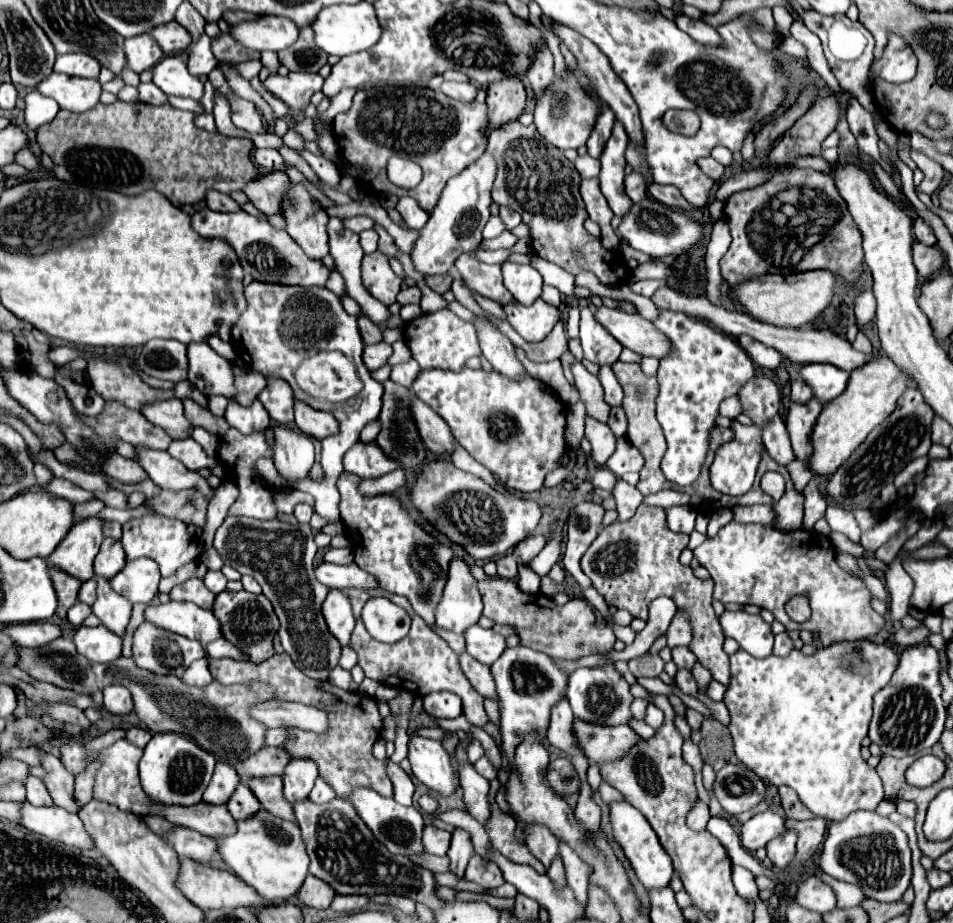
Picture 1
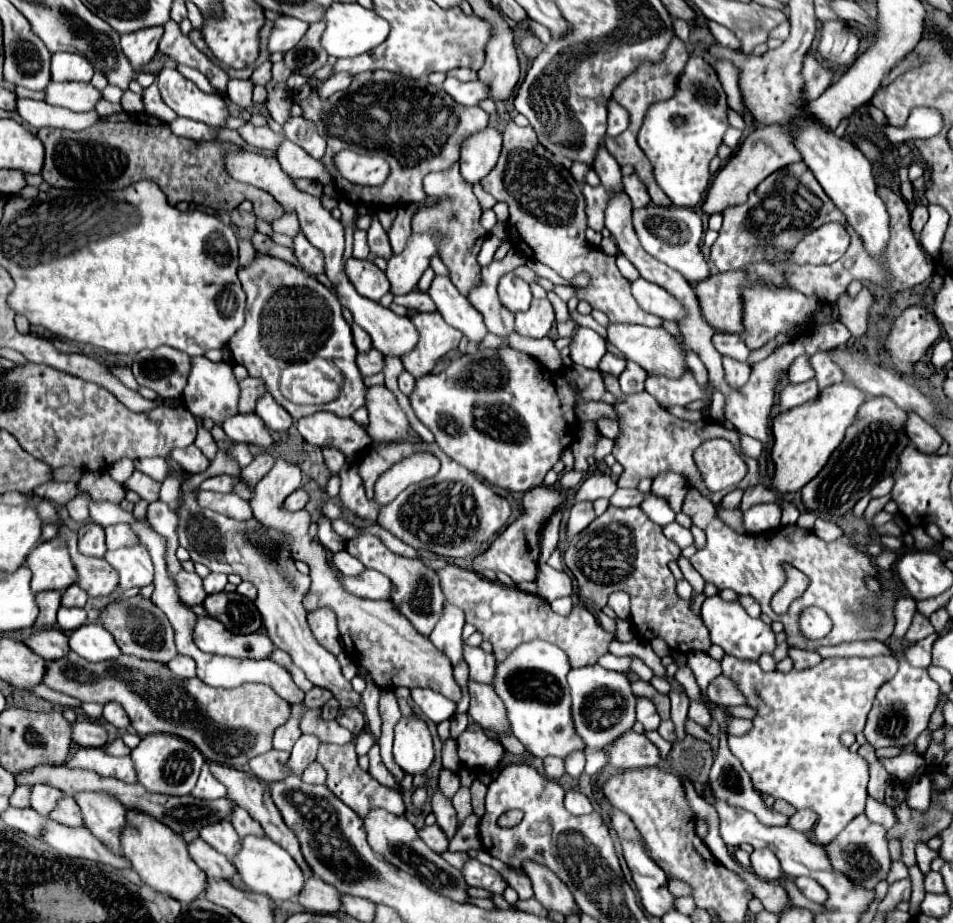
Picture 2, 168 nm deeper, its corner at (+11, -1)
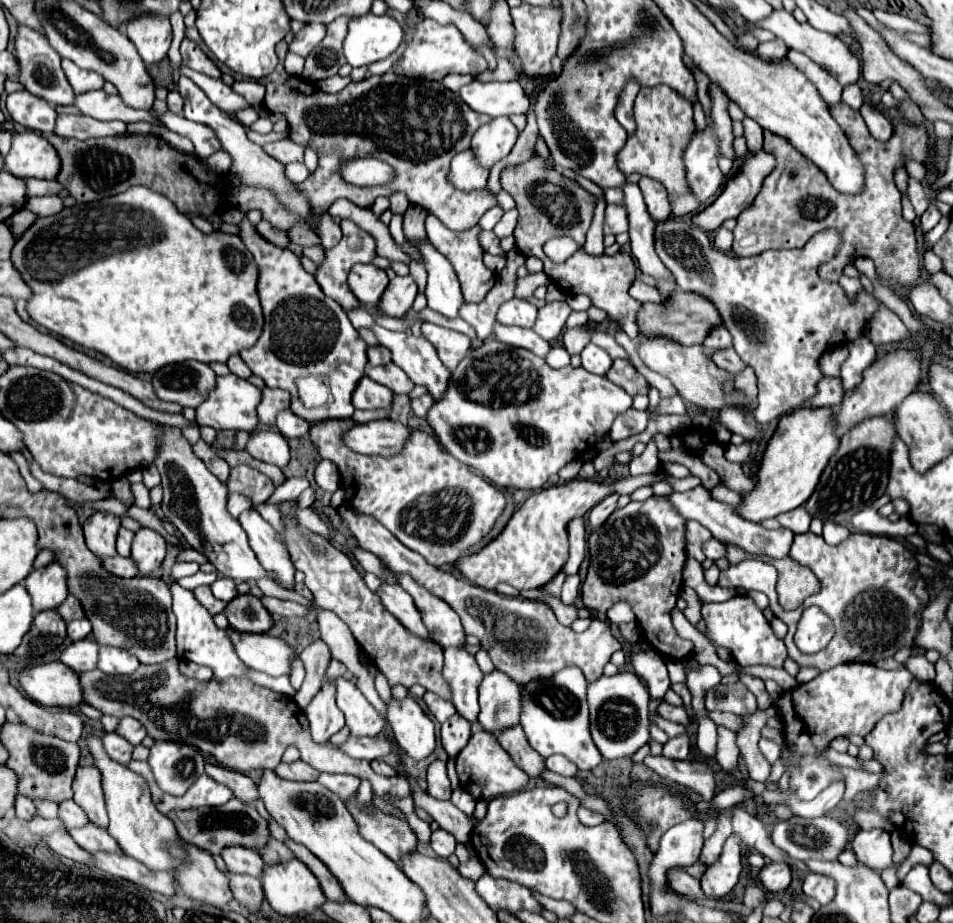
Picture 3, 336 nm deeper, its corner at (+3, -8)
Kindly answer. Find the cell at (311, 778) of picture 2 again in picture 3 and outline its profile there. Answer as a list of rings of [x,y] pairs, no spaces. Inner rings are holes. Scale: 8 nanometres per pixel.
[[[319,774],[317,778],[319,784],[323,784],[325,788],[333,790],[335,794],[339,794],[343,800],[347,800],[359,786],[359,778],[355,776],[345,776],[345,774]]]

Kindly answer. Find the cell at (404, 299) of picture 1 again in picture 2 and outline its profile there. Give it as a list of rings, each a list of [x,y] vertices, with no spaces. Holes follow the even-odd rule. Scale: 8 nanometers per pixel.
[[[411,291],[403,297],[395,297],[393,303],[397,305],[405,305],[407,309],[415,309],[419,313],[433,313],[435,307],[433,307],[433,301],[429,299],[427,293],[417,293],[417,291]]]

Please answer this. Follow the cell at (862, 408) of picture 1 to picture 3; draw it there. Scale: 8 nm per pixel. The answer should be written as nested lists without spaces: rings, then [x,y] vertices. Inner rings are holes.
[[[797,408],[781,416],[777,430],[763,454],[757,486],[753,492],[743,494],[743,506],[737,512],[741,512],[745,520],[761,522],[805,504],[819,484],[821,472],[829,464],[833,452],[837,452],[837,446],[839,432],[833,408]]]

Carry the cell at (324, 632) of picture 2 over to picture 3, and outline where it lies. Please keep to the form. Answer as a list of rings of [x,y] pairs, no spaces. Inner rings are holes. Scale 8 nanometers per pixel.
[[[321,638],[311,642],[299,656],[305,664],[307,676],[305,676],[301,690],[297,692],[297,704],[301,708],[307,708],[307,704],[313,700],[313,696],[321,690],[321,676],[325,674],[333,656],[331,656],[329,646]]]

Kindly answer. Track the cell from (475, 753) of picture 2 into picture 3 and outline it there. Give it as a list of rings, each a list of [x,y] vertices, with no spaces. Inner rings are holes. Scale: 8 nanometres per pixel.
[[[475,732],[469,738],[469,744],[457,756],[457,774],[461,780],[461,788],[475,796],[475,800],[489,800],[493,796],[499,796],[501,792],[519,792],[529,782],[529,776],[497,744],[491,732]]]

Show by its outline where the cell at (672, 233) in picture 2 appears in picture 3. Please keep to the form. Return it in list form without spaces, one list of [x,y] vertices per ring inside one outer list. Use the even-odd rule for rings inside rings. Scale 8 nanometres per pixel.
[[[667,218],[663,222],[657,222],[655,226],[657,256],[673,274],[679,288],[685,292],[701,292],[717,304],[717,310],[725,320],[725,328],[733,336],[735,352],[741,356],[741,360],[745,360],[747,366],[755,370],[759,384],[755,420],[759,424],[767,424],[809,400],[815,392],[817,380],[821,380],[821,372],[817,366],[821,354],[861,336],[871,314],[877,310],[877,302],[867,292],[861,292],[855,300],[849,300],[839,284],[829,284],[819,278],[819,266],[833,260],[833,256],[841,248],[841,242],[841,232],[837,228],[827,228],[817,232],[803,248],[767,250],[759,256],[735,258],[723,254],[721,250],[715,250],[707,232],[693,226],[685,218]]]

